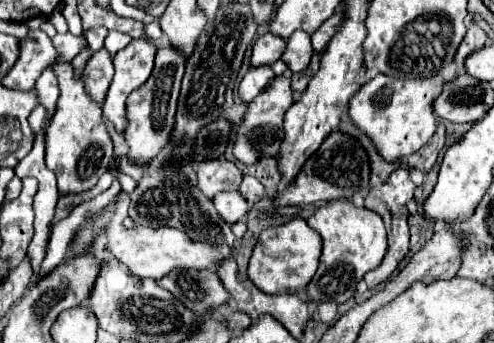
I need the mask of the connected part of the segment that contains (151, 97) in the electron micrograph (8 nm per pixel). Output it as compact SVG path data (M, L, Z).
M169 44L163 46L155 54L155 68L153 68L153 74L149 76L149 80L127 98L129 126L127 126L123 136L129 144L129 158L133 162L151 160L153 154L159 154L159 150L165 146L167 138L171 136L171 126L175 122L177 96L179 96L183 70L185 70L183 52L169 46Z

